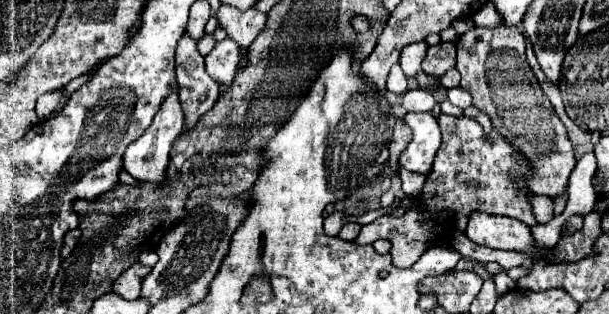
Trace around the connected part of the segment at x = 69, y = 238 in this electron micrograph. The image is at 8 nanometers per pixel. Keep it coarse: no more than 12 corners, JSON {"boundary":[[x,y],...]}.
{"boundary":[[68,230],[60,248],[62,258],[74,250],[80,230]]}

